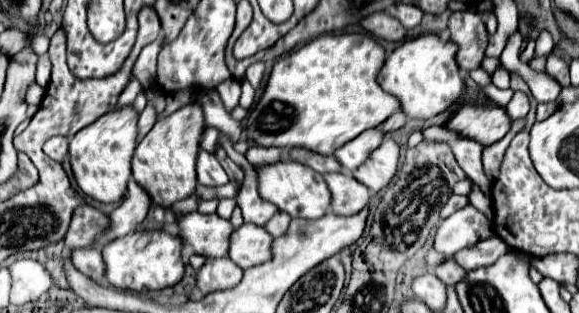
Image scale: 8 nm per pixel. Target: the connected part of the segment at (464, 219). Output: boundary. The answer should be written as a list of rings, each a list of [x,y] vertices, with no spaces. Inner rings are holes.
[[[466,206],[452,216],[448,216],[436,232],[434,248],[446,256],[454,256],[454,252],[462,248],[472,248],[478,240],[494,238],[492,224],[488,218],[478,212],[474,206]]]

